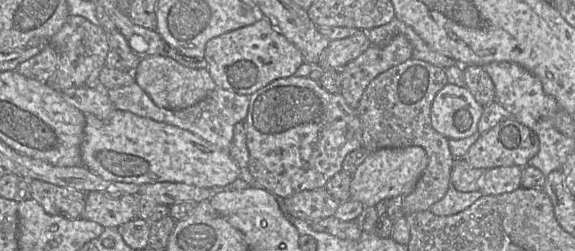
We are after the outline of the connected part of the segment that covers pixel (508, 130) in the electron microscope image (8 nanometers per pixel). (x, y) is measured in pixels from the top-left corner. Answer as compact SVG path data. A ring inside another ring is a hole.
M507 118L482 134L469 148L465 160L470 167L484 170L508 166L525 167L538 151L538 136L515 119Z

